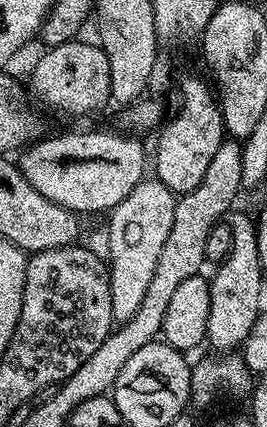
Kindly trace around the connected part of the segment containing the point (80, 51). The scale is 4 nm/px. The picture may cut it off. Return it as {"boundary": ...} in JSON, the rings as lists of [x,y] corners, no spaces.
{"boundary":[[[80,41],[47,47],[32,70],[31,97],[56,114],[88,114],[99,106],[109,105],[112,96],[110,60],[106,52],[99,45]]]}

